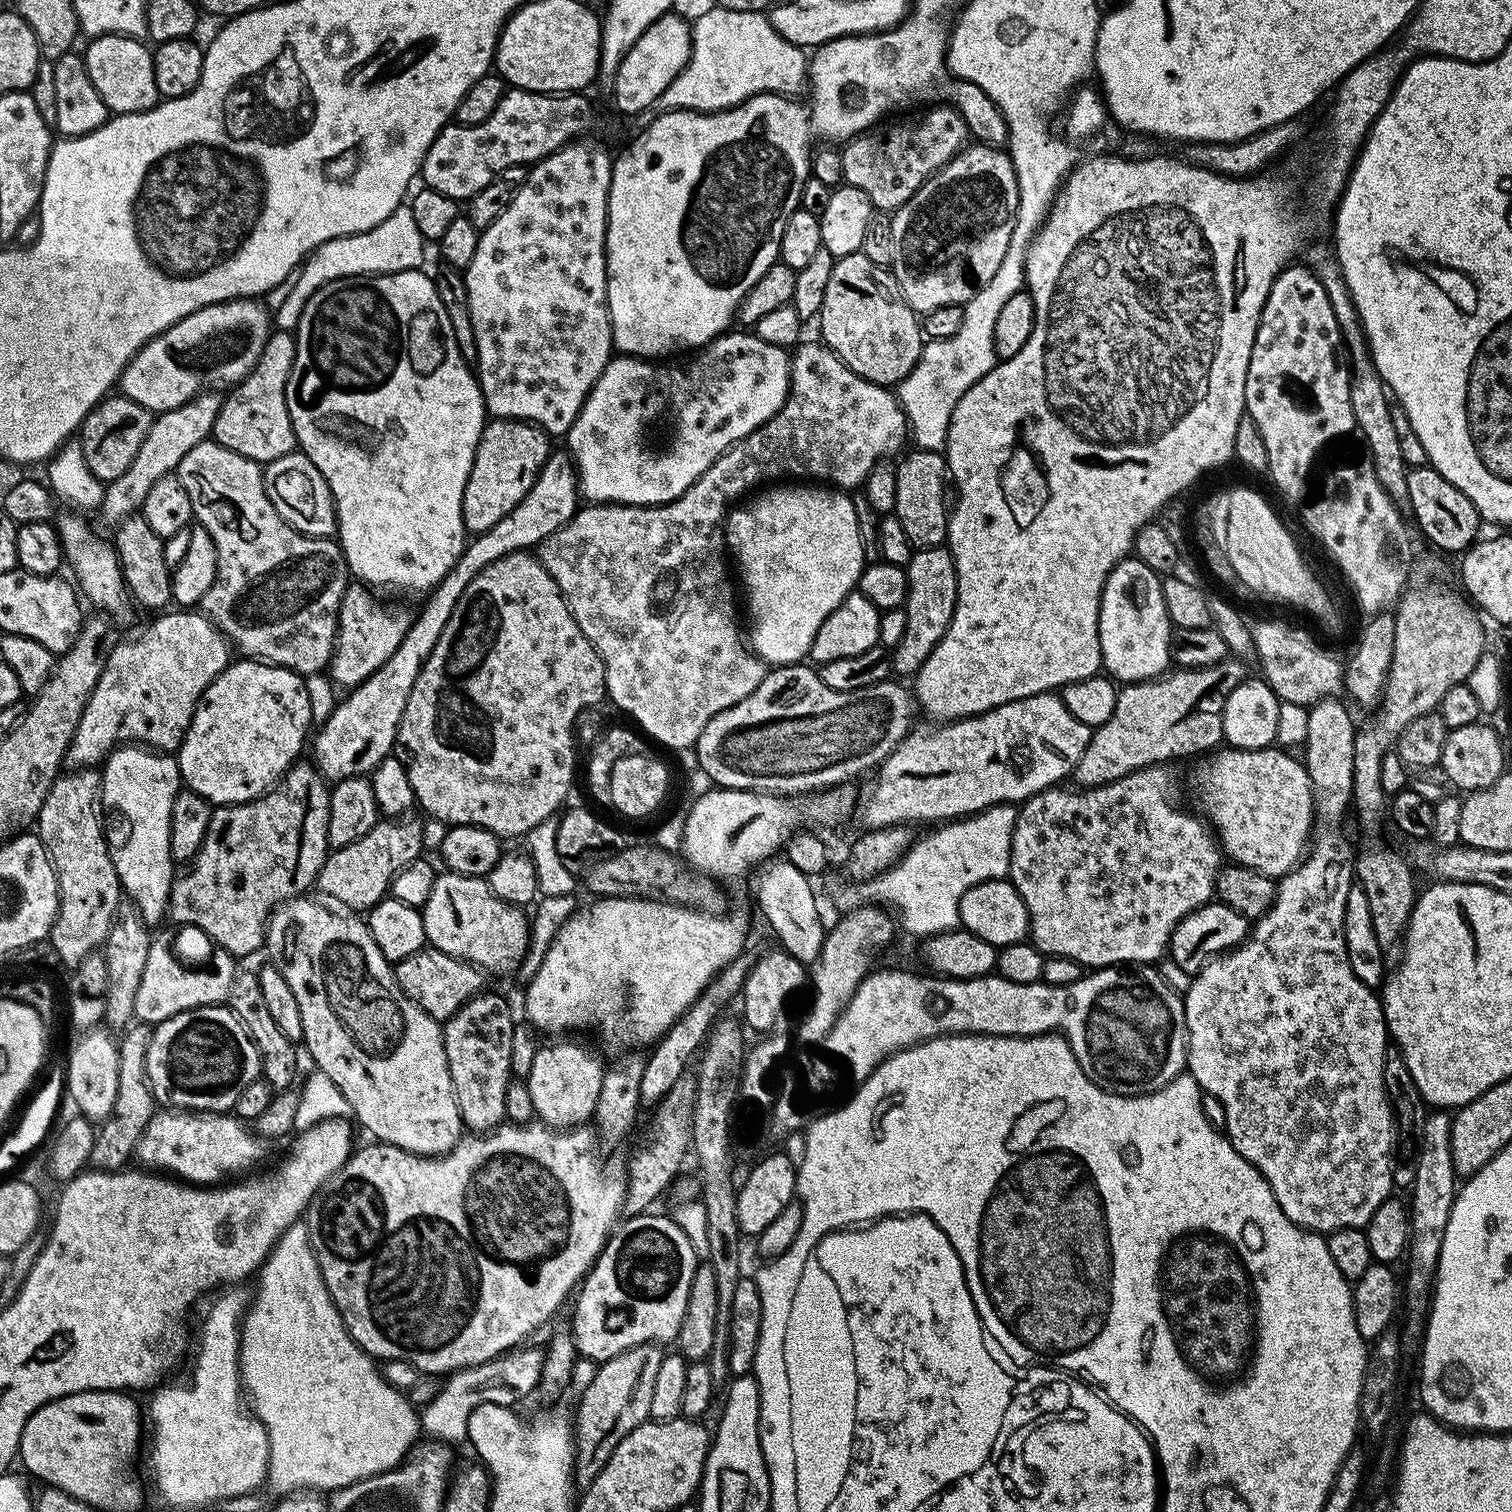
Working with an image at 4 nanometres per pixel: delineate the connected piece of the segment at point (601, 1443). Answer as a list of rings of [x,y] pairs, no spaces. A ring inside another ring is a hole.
[[[659,1343],[639,1344],[622,1354],[603,1361],[594,1378],[586,1382],[580,1405],[574,1416],[574,1480],[581,1489],[590,1486],[602,1466],[610,1462],[610,1454],[618,1450],[618,1442],[650,1417],[650,1401],[658,1366],[662,1366],[665,1349]]]

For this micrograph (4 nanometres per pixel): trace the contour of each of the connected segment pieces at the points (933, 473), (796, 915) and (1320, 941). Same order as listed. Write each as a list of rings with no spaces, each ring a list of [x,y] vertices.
[[[913,451],[904,461],[896,464],[898,498],[894,515],[898,522],[902,522],[902,530],[906,530],[906,538],[913,549],[938,548],[948,538],[950,504],[944,501],[946,460],[939,451]]]
[[[786,858],[765,860],[759,865],[755,876],[752,892],[756,895],[756,904],[760,907],[761,914],[768,919],[769,926],[776,931],[776,936],[780,939],[779,947],[801,964],[811,965],[813,960],[819,958],[826,935],[826,923],[820,917],[816,892],[812,889],[813,881]]]
[[[1340,698],[1317,700],[1315,704],[1307,709],[1308,725],[1304,728],[1304,756],[1302,755],[1302,763],[1304,767],[1307,768],[1308,777],[1312,783],[1312,801],[1314,802],[1314,810],[1316,811],[1314,839],[1311,841],[1310,851],[1303,859],[1301,859],[1300,863],[1297,864],[1292,871],[1279,877],[1274,902],[1270,906],[1270,910],[1266,910],[1266,914],[1262,914],[1262,918],[1251,925],[1248,939],[1245,940],[1243,944],[1239,944],[1238,947],[1232,949],[1231,952],[1222,952],[1219,956],[1215,956],[1213,960],[1209,960],[1199,972],[1195,973],[1195,975],[1189,979],[1188,988],[1182,994],[1184,1002],[1184,1021],[1186,1022],[1186,1034],[1188,1035],[1187,1075],[1193,1076],[1198,1082],[1201,1093],[1208,1095],[1209,1092],[1209,1094],[1220,1103],[1220,1108],[1224,1111],[1224,1124],[1222,1123],[1222,1128],[1228,1137],[1228,1141],[1234,1146],[1234,1150],[1238,1150],[1238,1154],[1242,1154],[1242,1158],[1246,1158],[1246,1162],[1253,1164],[1253,1166],[1264,1175],[1264,1181],[1270,1186],[1270,1190],[1274,1194],[1278,1206],[1282,1206],[1286,1218],[1290,1218],[1290,1222],[1294,1222],[1302,1229],[1321,1234],[1337,1232],[1343,1228],[1365,1229],[1378,1206],[1381,1206],[1382,1202],[1388,1197],[1391,1197],[1394,1192],[1394,1185],[1392,1183],[1392,1161],[1394,1159],[1392,1132],[1394,1136],[1394,1117],[1392,1114],[1392,1105],[1388,1103],[1388,1091],[1384,1085],[1384,1056],[1390,1050],[1390,1037],[1388,1035],[1388,1027],[1384,1021],[1384,1005],[1381,997],[1377,995],[1373,989],[1367,988],[1362,982],[1358,982],[1358,974],[1354,974],[1354,970],[1350,970],[1350,958],[1346,954],[1346,938],[1344,937],[1346,894],[1350,894],[1350,890],[1354,887],[1354,847],[1352,848],[1351,842],[1344,837],[1344,832],[1340,829],[1340,823],[1344,820],[1343,812],[1346,810],[1349,811],[1352,802],[1352,787],[1354,786],[1354,738],[1356,737],[1357,725],[1355,723],[1352,724],[1352,716],[1348,713],[1348,708],[1342,701],[1343,699]]]

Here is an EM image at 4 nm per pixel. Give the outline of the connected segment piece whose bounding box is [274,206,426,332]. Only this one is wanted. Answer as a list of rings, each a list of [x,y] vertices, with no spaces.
[[[401,206],[386,218],[386,222],[378,222],[365,232],[355,232],[349,236],[339,236],[333,240],[322,242],[299,265],[298,282],[294,282],[294,290],[290,290],[286,302],[275,309],[274,324],[279,331],[292,332],[298,318],[302,318],[302,310],[310,298],[326,282],[334,282],[343,276],[381,276],[391,272],[401,272],[411,268],[420,268],[424,260],[426,242],[422,234],[418,234],[418,225],[414,222],[414,210],[410,206]]]

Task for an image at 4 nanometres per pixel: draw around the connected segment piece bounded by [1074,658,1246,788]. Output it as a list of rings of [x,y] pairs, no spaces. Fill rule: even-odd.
[[[1229,658],[1214,666],[1172,670],[1154,680],[1125,683],[1117,691],[1114,714],[1106,718],[1102,727],[1093,731],[1086,750],[1082,750],[1082,758],[1077,762],[1074,773],[1075,783],[1082,788],[1097,788],[1128,776],[1139,768],[1164,766],[1172,762],[1168,760],[1192,756],[1195,752],[1211,753],[1224,740],[1223,707],[1234,688],[1246,679],[1243,667],[1245,665],[1239,659]]]

